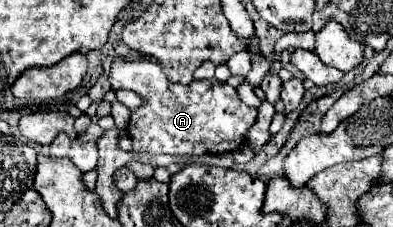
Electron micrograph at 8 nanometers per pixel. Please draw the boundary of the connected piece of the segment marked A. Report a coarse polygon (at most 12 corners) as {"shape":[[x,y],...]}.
{"shape":[[115,60],[133,90],[137,154],[223,154],[257,110],[213,80],[173,84],[151,60]]}

